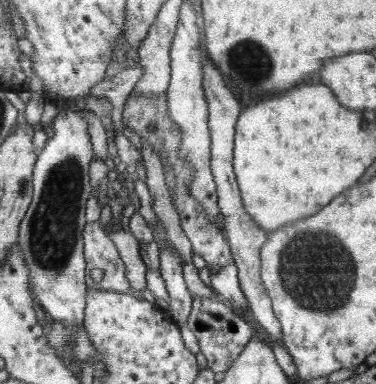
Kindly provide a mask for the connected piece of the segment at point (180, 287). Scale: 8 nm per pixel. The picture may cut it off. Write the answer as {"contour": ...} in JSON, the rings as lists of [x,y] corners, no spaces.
{"contour":[[[169,248],[163,249],[160,252],[161,268],[159,272],[165,281],[169,298],[171,298],[169,313],[179,326],[187,326],[195,296],[189,290],[184,264],[181,264],[180,257],[175,252],[171,252]]]}

